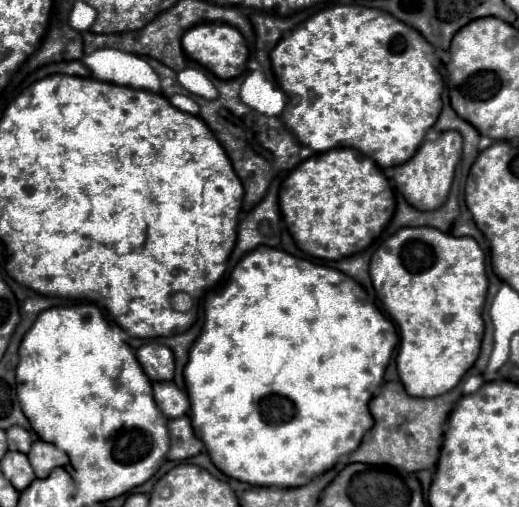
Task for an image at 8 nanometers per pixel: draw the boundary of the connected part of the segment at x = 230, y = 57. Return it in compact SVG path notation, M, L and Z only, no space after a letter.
M206 22L206 24L198 24L194 28L190 28L184 38L182 38L182 48L184 52L198 62L200 66L204 66L206 70L210 70L216 78L220 80L232 80L238 78L240 74L244 74L246 70L246 60L248 60L248 44L244 40L244 36L230 24L224 22Z

